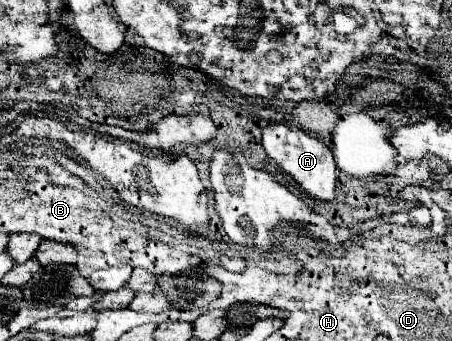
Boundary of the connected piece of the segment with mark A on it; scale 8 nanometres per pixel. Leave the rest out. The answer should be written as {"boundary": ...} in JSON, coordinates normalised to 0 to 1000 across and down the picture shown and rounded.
{"boundary":[[[626,358],[626,364],[591,370],[582,381],[582,434],[653,534],[662,534],[675,551],[684,575],[715,592],[728,592],[741,581],[741,540],[746,540],[741,469],[732,440],[715,416],[679,399],[657,370]]]}

